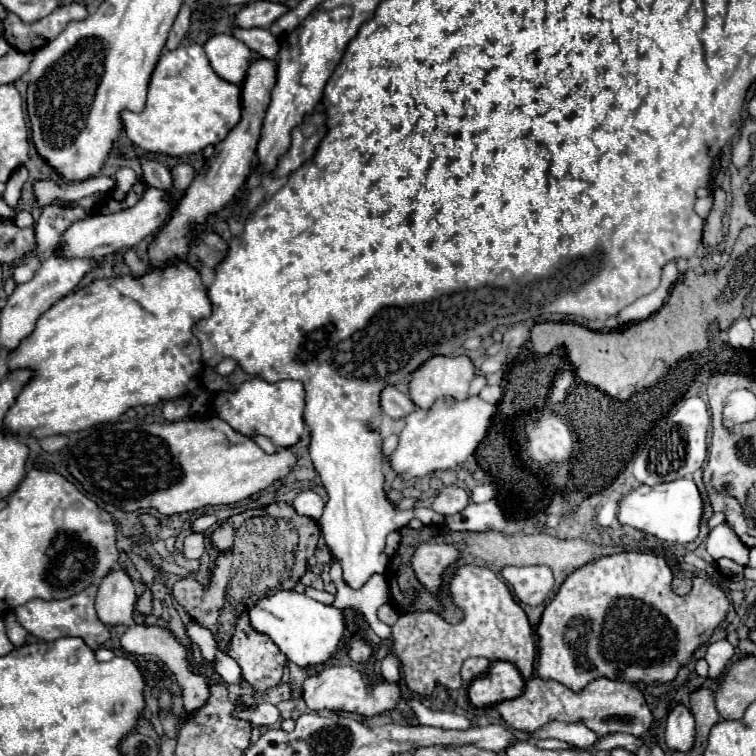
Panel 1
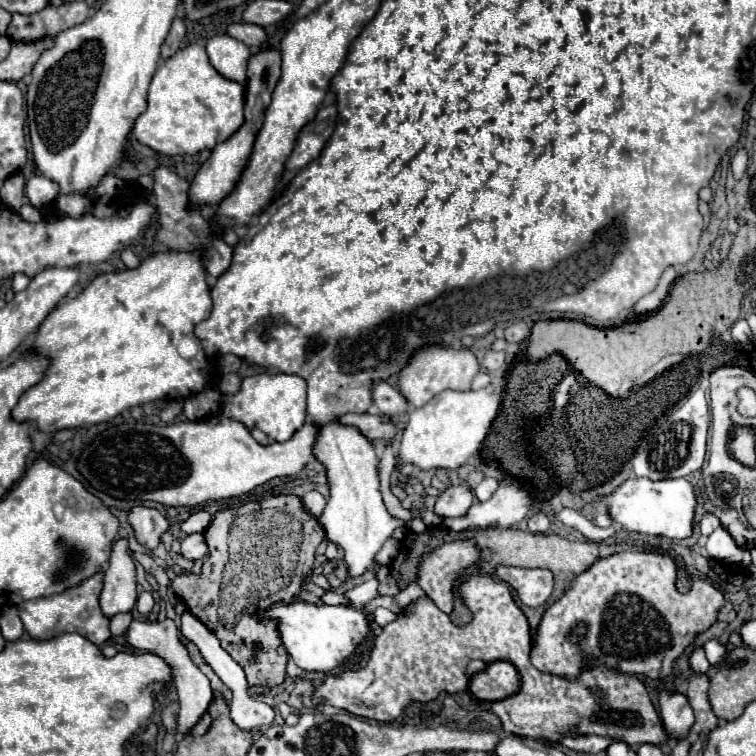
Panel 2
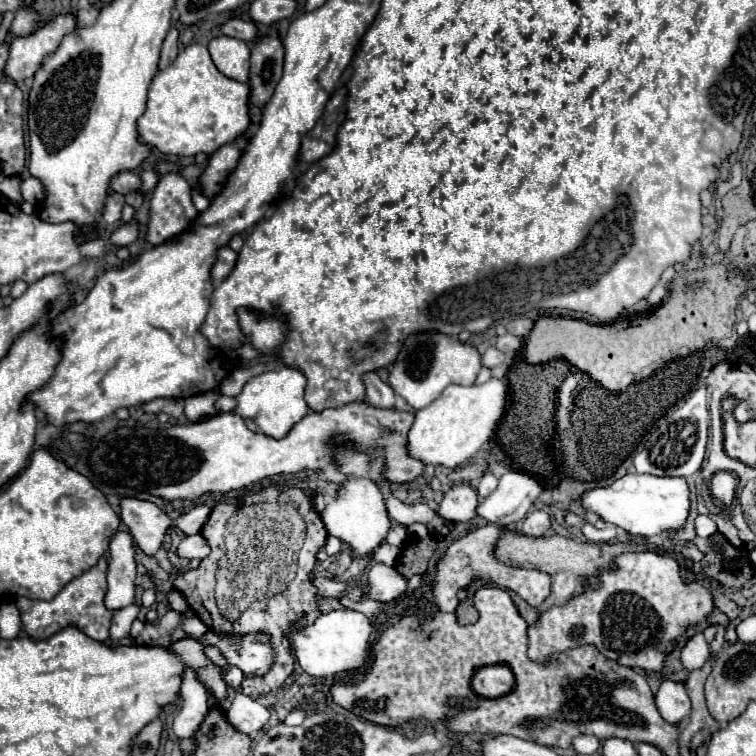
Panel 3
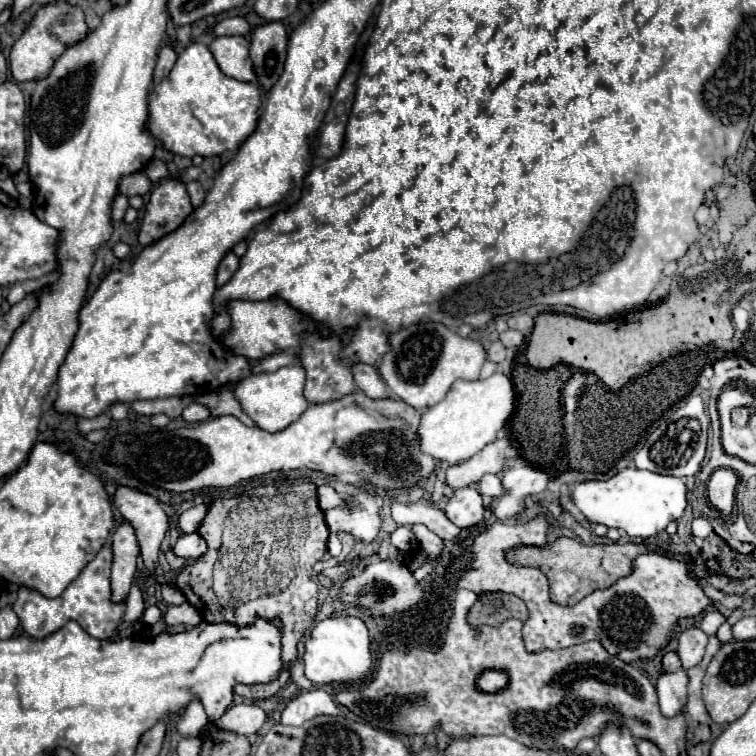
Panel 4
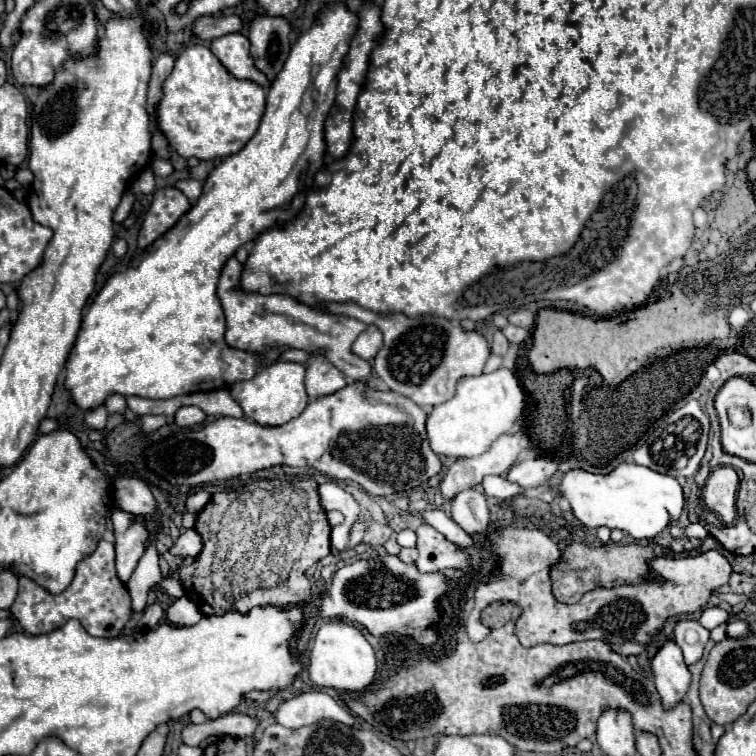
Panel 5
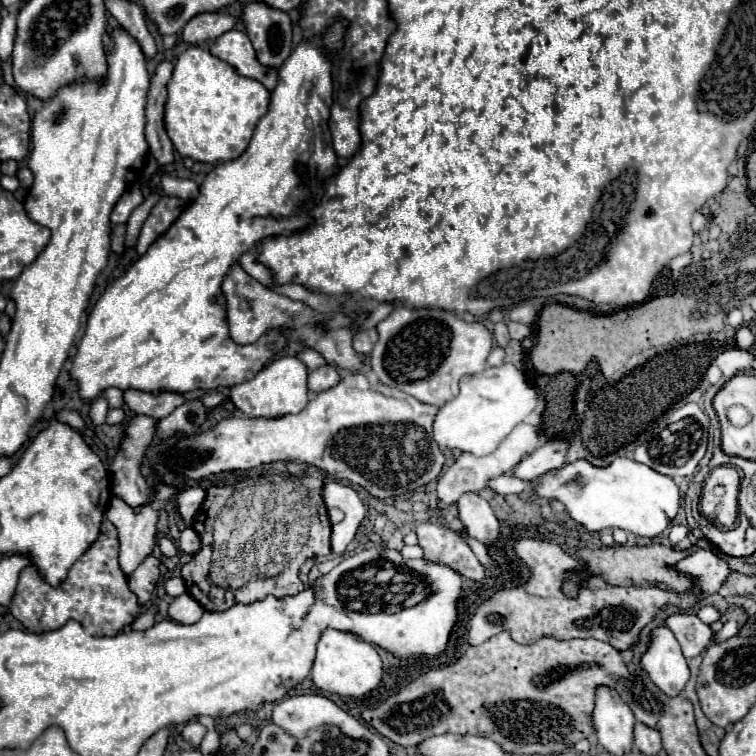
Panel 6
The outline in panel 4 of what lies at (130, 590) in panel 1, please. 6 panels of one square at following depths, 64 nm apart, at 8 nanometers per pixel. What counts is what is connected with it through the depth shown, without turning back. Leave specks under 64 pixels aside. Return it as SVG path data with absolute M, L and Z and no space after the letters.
M122 520L120 524L116 524L112 534L112 550L112 600L122 602L128 596L128 588L136 574L136 564L140 556L140 546L130 522Z

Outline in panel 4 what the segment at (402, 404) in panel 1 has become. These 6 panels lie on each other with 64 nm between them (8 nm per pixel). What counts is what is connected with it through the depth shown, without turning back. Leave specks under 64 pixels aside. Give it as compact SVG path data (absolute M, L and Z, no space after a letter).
M358 362L358 364L352 364L350 370L354 376L354 386L358 390L362 390L366 396L370 396L370 398L386 398L388 396L388 390L386 390L384 382L380 380L374 366Z

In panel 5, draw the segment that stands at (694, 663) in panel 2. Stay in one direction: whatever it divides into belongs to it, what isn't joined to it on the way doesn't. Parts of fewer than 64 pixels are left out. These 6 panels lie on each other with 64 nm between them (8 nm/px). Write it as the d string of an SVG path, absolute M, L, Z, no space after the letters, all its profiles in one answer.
M680 620L674 624L674 640L682 648L686 664L694 664L704 654L710 630L706 630L698 620Z

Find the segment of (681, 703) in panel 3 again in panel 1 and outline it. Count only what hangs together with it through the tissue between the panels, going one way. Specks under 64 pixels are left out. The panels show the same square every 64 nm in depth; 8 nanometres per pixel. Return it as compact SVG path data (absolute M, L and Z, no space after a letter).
M682 702L666 716L666 744L670 750L688 750L694 744L694 716Z

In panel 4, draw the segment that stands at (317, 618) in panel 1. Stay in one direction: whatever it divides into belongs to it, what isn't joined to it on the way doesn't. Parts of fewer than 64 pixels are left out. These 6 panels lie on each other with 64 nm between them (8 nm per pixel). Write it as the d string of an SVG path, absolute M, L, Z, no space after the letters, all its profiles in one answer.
M332 616L328 620L318 622L312 628L310 638L306 640L304 664L306 664L306 678L312 680L314 684L362 682L364 676L372 672L374 664L366 624L360 618L342 618L342 616Z

